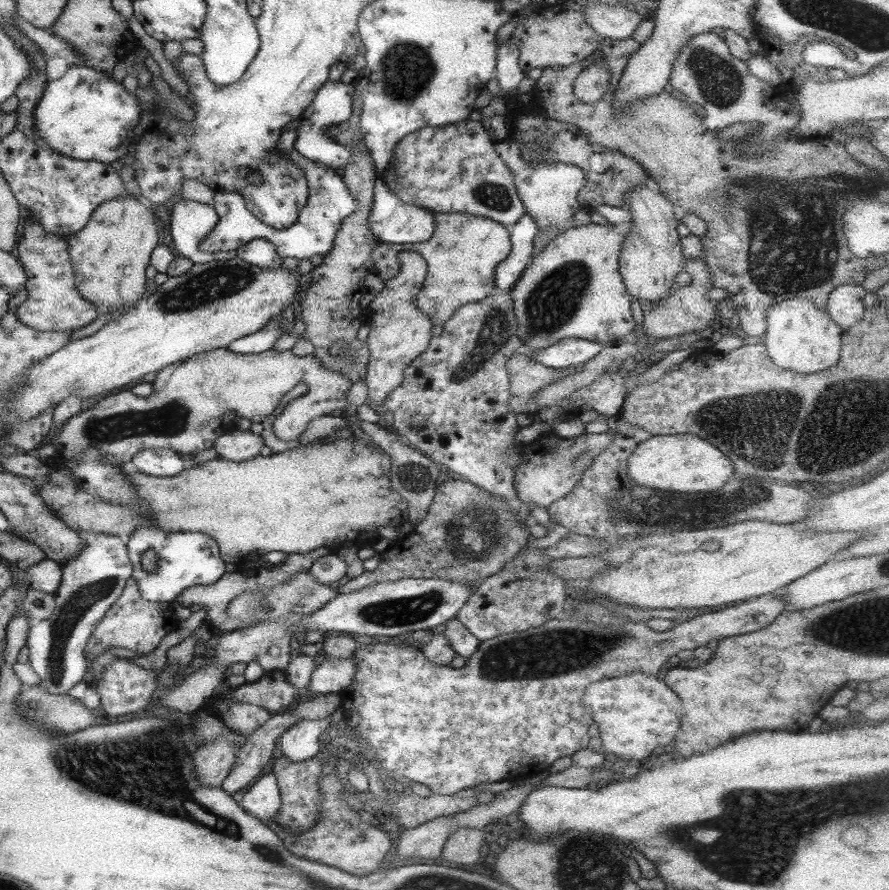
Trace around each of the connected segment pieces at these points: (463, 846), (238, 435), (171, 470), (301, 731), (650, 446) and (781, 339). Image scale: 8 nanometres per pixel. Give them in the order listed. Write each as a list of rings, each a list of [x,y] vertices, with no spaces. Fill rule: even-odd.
[[[459,828],[447,836],[439,857],[457,864],[473,864],[479,858],[483,842],[482,828]]]
[[[233,429],[215,438],[211,447],[215,450],[218,459],[245,462],[259,455],[259,450],[263,448],[263,445],[260,434]]]
[[[164,448],[136,452],[130,462],[137,472],[157,478],[177,476],[187,467],[175,451]]]
[[[329,717],[319,720],[297,720],[295,724],[287,727],[287,730],[279,733],[276,752],[295,762],[313,758],[319,750],[320,734],[327,732],[329,726]]]
[[[691,434],[657,435],[637,443],[627,460],[626,473],[631,476],[633,483],[643,488],[681,493],[718,490],[735,474],[723,452]]]
[[[787,298],[771,304],[765,312],[765,322],[766,332],[760,341],[776,366],[799,374],[811,374],[833,366],[839,359],[843,331],[833,323],[825,309],[819,310],[811,300]]]

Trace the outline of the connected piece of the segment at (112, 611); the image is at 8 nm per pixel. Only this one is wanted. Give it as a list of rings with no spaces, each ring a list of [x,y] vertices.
[[[129,577],[129,580],[123,587],[123,592],[115,599],[114,604],[105,612],[103,618],[96,624],[95,630],[91,632],[89,640],[85,643],[83,648],[86,659],[86,672],[93,670],[91,662],[105,652],[105,648],[125,648],[125,650],[131,650],[135,654],[143,656],[149,654],[157,644],[159,640],[173,632],[177,628],[179,619],[176,616],[167,616],[169,608],[167,603],[164,602],[151,602],[145,600],[141,594],[139,594],[139,588],[137,582],[133,577]]]

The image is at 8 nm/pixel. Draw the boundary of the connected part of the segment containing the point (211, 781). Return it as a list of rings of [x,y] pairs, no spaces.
[[[217,736],[192,754],[193,774],[203,786],[219,787],[235,763],[237,746]]]

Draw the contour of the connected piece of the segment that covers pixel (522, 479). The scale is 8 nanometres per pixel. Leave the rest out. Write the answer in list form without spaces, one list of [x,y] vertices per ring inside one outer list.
[[[611,430],[604,433],[583,432],[575,438],[559,438],[548,431],[531,444],[523,444],[518,449],[520,464],[513,477],[517,499],[521,499],[521,503],[531,512],[533,505],[547,508],[555,500],[563,498],[567,492],[571,492],[579,476],[592,464],[597,454],[611,444],[611,438]]]

